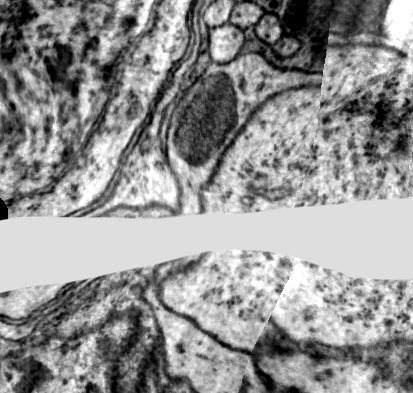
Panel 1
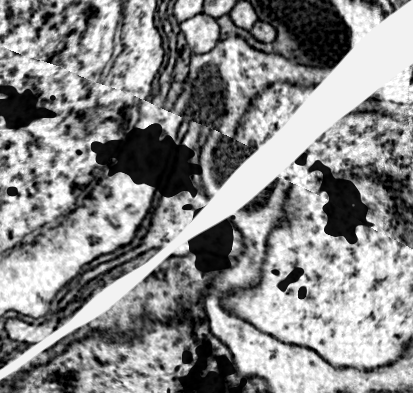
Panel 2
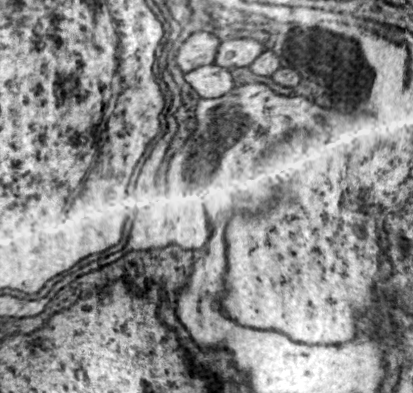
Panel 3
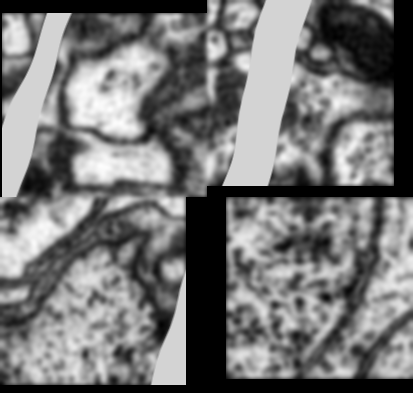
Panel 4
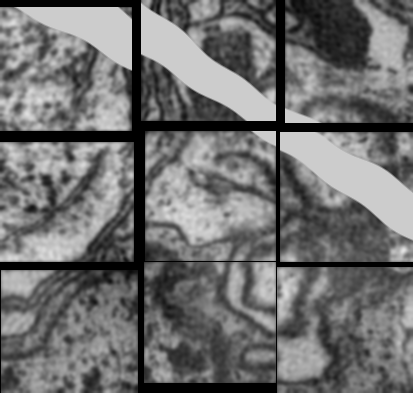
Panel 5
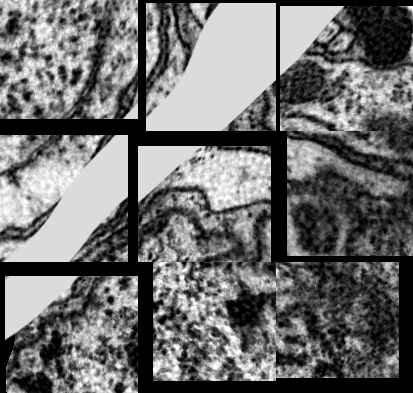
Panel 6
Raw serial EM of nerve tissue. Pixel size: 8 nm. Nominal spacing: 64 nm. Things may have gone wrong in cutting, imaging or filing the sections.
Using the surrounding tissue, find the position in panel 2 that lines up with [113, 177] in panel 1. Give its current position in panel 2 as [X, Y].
[143, 221]

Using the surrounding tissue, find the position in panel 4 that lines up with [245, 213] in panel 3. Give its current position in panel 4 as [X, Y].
[85, 37]

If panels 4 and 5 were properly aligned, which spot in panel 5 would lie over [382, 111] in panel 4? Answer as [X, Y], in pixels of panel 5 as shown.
[347, 89]

